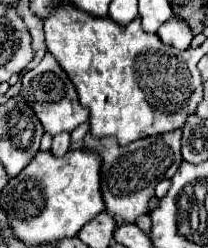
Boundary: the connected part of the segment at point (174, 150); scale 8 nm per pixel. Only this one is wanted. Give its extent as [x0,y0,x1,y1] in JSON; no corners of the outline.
[84,130,182,224]

